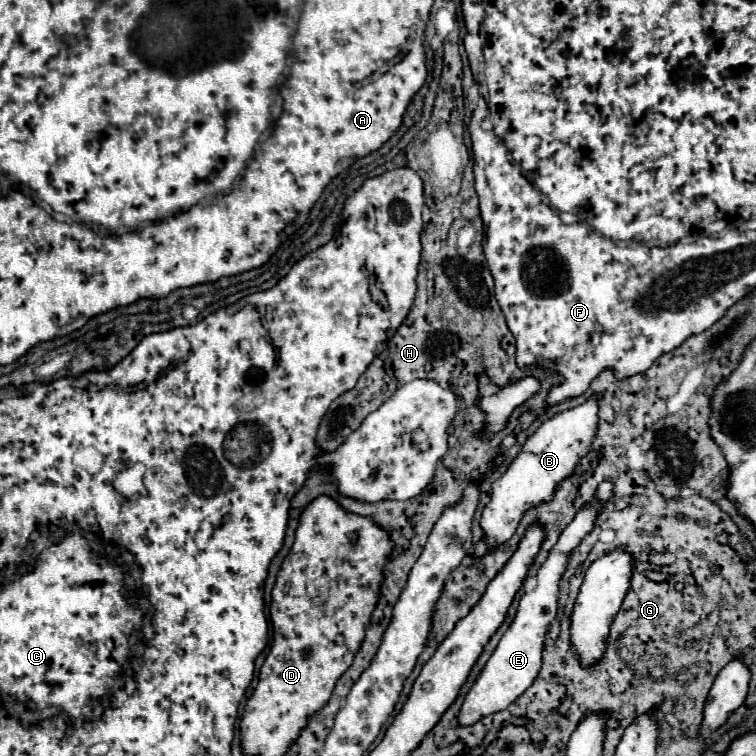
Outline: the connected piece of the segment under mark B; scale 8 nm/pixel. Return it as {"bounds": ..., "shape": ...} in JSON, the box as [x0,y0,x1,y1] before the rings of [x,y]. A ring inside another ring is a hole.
{"bounds":[474,395,598,559],"shape":[[[592,395],[580,407],[572,407],[556,413],[526,439],[520,453],[504,471],[504,475],[492,483],[490,503],[484,507],[480,517],[480,527],[484,531],[484,537],[474,547],[476,559],[500,547],[500,543],[506,543],[514,535],[528,507],[536,507],[552,499],[556,487],[574,473],[580,459],[586,457],[588,451],[592,449],[596,427],[598,427],[598,403],[596,403],[596,395]]]}

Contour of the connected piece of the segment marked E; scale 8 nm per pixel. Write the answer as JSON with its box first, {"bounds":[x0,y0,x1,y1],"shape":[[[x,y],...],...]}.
{"bounds":[458,481,612,725],"shape":[[[604,481],[598,491],[596,491],[596,501],[586,505],[584,509],[578,511],[578,515],[574,517],[574,521],[562,531],[556,547],[550,551],[548,559],[544,561],[544,565],[540,567],[536,579],[538,579],[538,587],[532,593],[526,593],[520,599],[520,607],[518,613],[510,625],[510,629],[504,633],[504,637],[500,639],[496,651],[492,653],[490,661],[486,663],[484,671],[480,673],[480,677],[476,679],[476,683],[472,685],[470,693],[464,699],[462,711],[458,715],[458,723],[460,725],[472,725],[478,719],[502,711],[506,709],[512,701],[516,701],[536,679],[540,667],[542,667],[542,643],[544,643],[544,635],[548,631],[548,625],[552,623],[552,619],[556,617],[556,601],[558,601],[558,581],[566,569],[566,561],[570,551],[582,541],[582,537],[594,527],[594,519],[600,511],[600,503],[608,501],[612,497],[612,483]]]}

